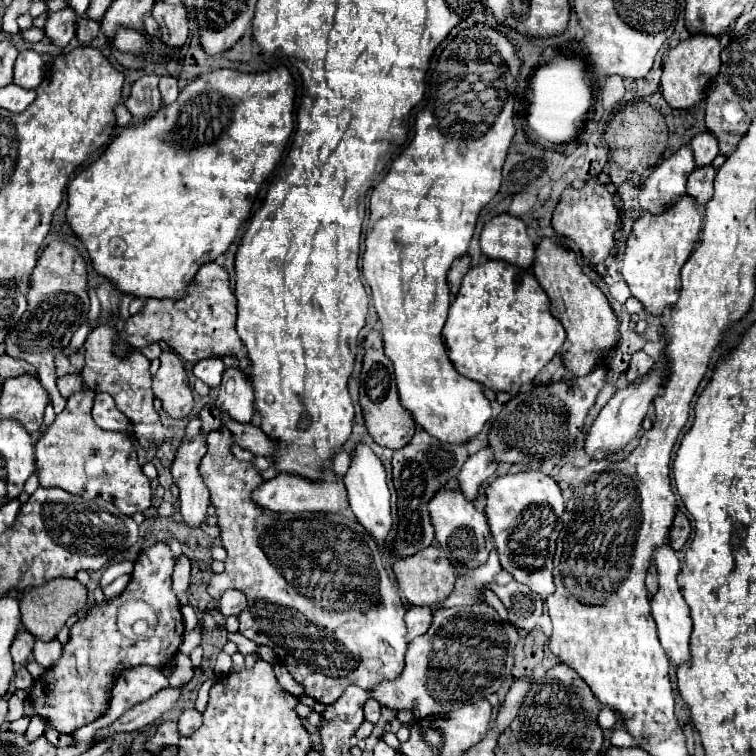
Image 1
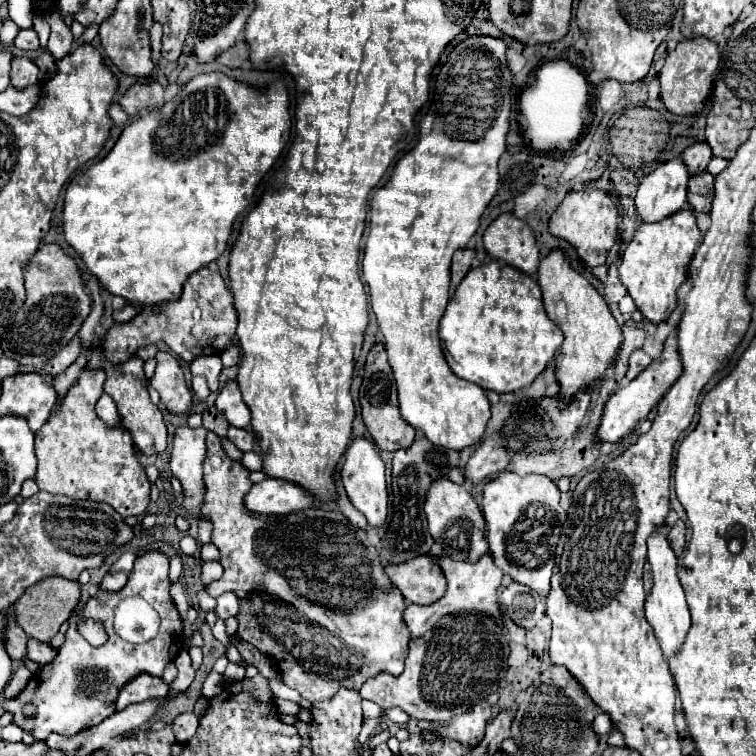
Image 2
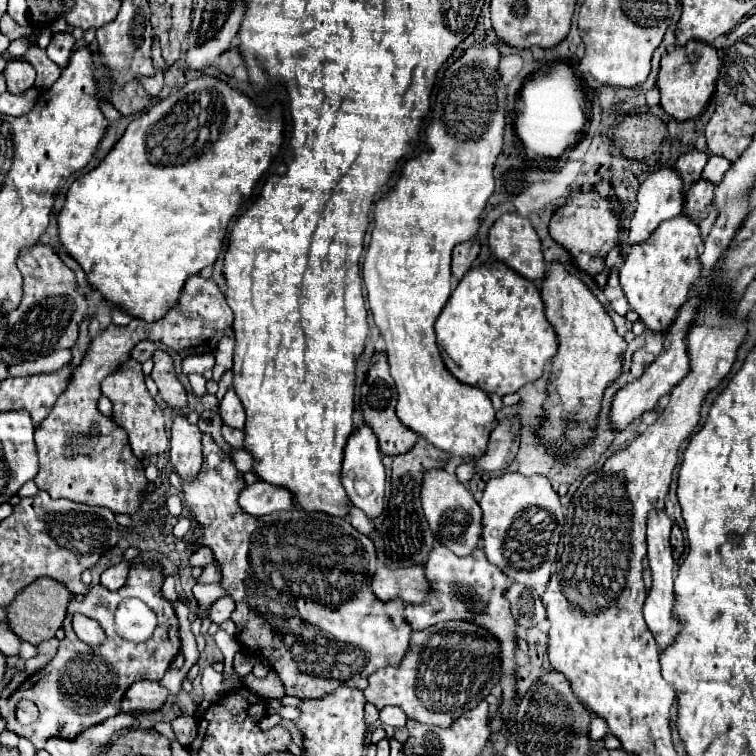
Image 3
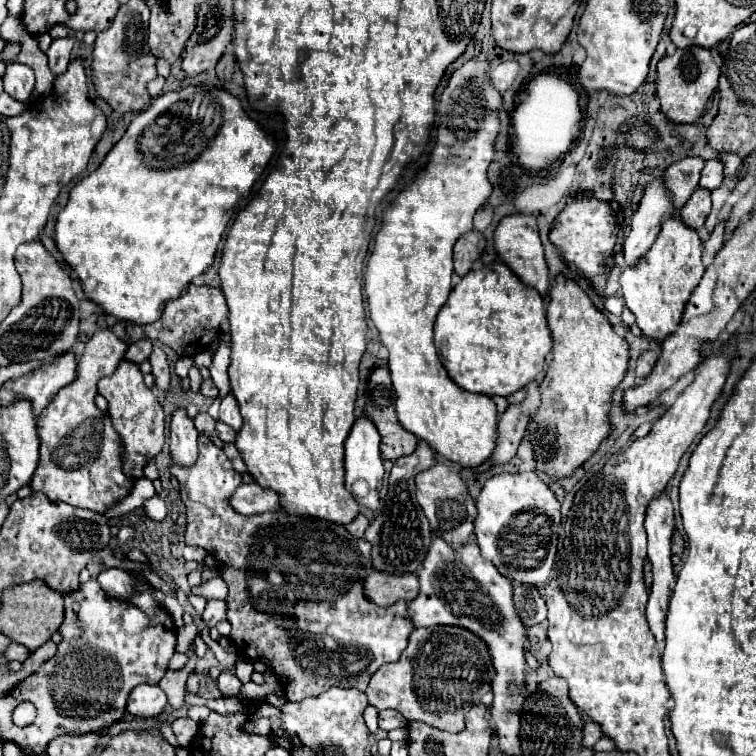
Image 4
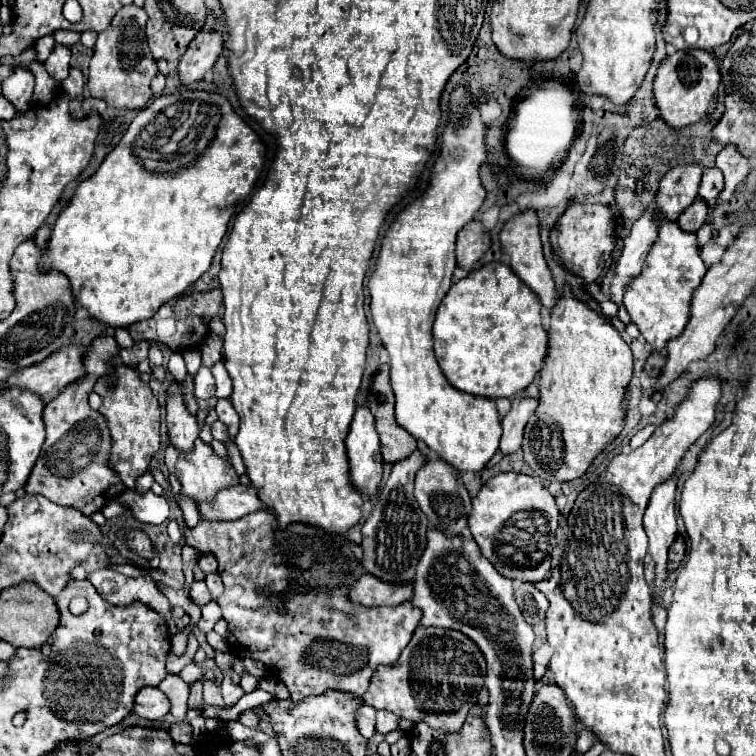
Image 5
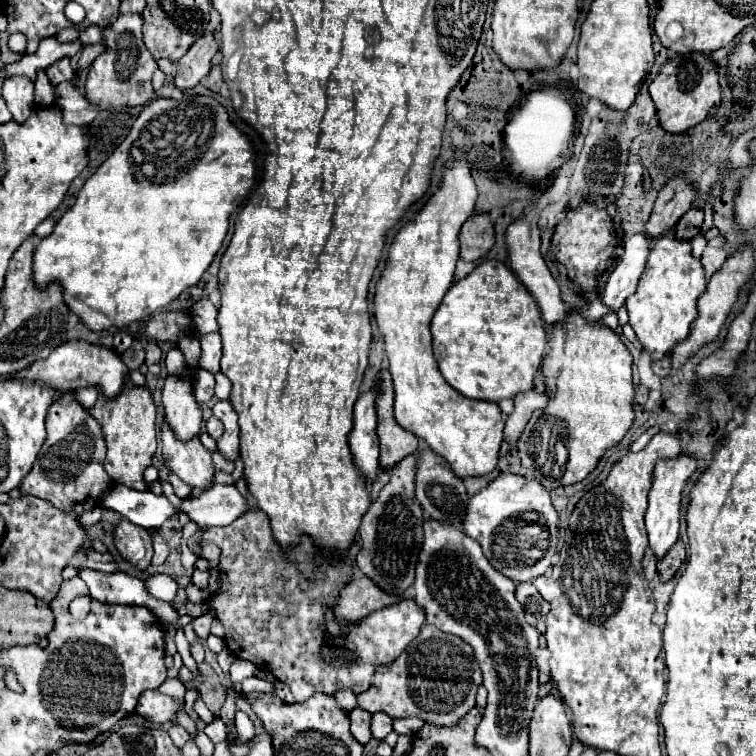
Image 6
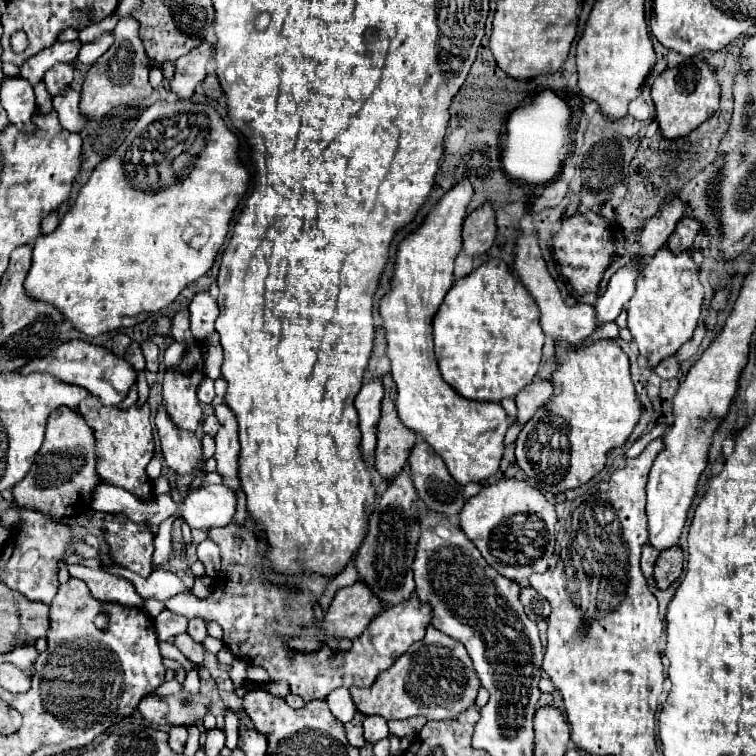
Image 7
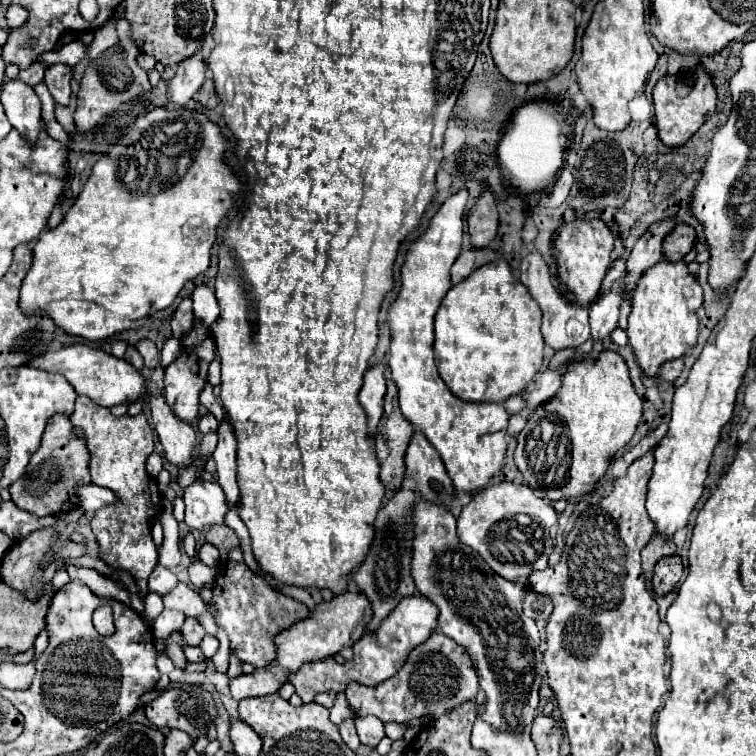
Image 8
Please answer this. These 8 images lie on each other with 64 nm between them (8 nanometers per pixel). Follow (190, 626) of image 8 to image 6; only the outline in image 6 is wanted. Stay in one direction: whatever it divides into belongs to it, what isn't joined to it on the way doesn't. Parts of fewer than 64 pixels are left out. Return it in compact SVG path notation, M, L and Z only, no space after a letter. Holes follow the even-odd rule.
M210 612L210 614L204 614L204 616L198 616L198 618L194 618L194 620L192 620L192 628L194 628L194 632L196 632L196 636L198 636L198 638L208 638L212 620L214 620L212 612Z

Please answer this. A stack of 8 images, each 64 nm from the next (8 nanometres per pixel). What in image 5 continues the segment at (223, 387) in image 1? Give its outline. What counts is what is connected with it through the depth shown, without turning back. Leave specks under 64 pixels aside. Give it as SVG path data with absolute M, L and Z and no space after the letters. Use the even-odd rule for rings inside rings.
M218 400L214 410L218 414L218 420L228 426L228 440L234 440L238 426L240 426L240 418L238 418L236 410L232 408L232 402L230 400Z

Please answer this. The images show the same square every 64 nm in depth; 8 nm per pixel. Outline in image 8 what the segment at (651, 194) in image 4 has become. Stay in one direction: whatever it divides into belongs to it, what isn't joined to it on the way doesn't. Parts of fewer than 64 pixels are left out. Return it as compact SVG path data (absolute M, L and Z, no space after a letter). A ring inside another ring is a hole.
M620 282L608 296L598 298L590 306L590 328L594 340L592 352L586 354L590 360L596 360L604 352L604 338L608 338L610 332L618 326L618 310L620 310Z

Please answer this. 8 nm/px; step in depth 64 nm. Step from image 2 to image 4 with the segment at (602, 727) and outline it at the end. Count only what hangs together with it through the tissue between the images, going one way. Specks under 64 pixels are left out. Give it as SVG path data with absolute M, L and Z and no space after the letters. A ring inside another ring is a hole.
M584 724L584 732L582 732L582 746L584 748L592 748L600 738L602 738L600 728L596 728L596 724Z

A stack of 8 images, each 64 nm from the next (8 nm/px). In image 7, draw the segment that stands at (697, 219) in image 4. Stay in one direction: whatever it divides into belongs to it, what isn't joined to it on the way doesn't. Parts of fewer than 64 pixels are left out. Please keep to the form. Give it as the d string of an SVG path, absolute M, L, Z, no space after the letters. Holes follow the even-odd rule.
M682 218L680 222L678 222L678 226L676 226L676 230L670 234L670 238L666 240L666 244L668 244L668 250L672 250L674 254L678 252L686 252L686 250L690 250L690 246L692 246L692 242L694 242L694 238L696 238L696 234L698 234L698 230L700 230L700 224L694 220L694 218Z

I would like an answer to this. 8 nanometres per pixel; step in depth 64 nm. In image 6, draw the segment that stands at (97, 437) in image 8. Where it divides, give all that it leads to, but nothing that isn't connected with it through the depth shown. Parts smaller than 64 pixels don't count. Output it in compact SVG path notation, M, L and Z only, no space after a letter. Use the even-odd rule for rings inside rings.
M130 382L124 386L122 394L114 400L98 396L96 404L88 410L98 424L102 426L102 434L106 440L106 458L104 470L116 484L124 484L134 490L148 490L144 482L144 470L152 464L152 456L156 452L156 406L152 402L150 390L142 386L132 386ZM122 520L114 528L114 546L118 548L120 556L138 570L144 572L150 566L152 560L150 530L136 528L134 524L128 524L128 520Z

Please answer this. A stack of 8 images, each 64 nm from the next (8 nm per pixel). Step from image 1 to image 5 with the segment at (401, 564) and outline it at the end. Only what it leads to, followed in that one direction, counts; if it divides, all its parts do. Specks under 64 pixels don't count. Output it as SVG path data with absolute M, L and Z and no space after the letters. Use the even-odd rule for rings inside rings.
M362 574L348 592L348 600L366 608L372 606L396 606L404 600L412 600L412 584L392 586L376 580L372 574Z

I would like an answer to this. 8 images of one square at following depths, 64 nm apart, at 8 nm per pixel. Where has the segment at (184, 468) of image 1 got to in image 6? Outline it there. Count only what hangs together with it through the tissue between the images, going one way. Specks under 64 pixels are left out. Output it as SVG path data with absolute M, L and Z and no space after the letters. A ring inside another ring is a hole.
M186 368L182 374L170 374L162 388L166 422L178 440L198 436L202 426L202 410L194 398L194 376L196 368Z

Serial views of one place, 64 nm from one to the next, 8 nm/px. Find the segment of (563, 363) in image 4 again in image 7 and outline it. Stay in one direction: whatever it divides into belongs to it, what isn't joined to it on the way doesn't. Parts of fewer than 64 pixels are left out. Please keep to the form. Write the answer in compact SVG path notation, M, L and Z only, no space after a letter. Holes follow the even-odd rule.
M600 340L580 350L574 350L570 344L558 344L556 356L560 364L552 374L554 394L546 404L546 410L560 418L536 418L534 424L526 424L528 434L520 434L516 440L516 464L524 470L526 482L552 496L574 490L602 472L608 452L626 444L640 418L640 400L630 380L630 362L614 340Z

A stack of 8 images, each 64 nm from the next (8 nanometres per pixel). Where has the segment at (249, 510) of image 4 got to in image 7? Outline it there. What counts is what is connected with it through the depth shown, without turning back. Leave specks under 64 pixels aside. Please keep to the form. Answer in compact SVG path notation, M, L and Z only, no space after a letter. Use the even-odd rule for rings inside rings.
M204 484L192 488L180 504L182 518L190 528L210 530L232 522L236 510L236 494L226 486Z

